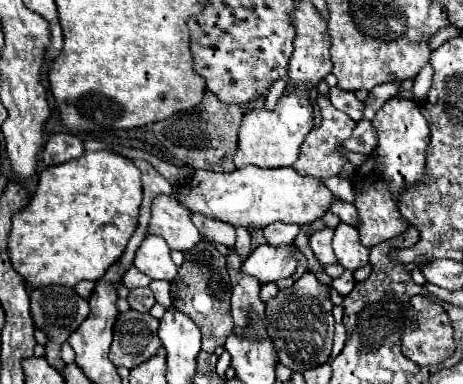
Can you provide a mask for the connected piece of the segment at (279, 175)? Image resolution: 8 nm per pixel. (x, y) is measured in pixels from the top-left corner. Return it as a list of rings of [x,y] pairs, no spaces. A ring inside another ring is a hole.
[[[246,165],[232,173],[214,173],[196,169],[192,179],[176,189],[174,195],[184,207],[194,213],[230,223],[234,227],[268,227],[270,223],[312,223],[320,219],[330,203],[332,193],[314,177],[304,177],[292,167],[282,169],[260,169],[256,165]]]

